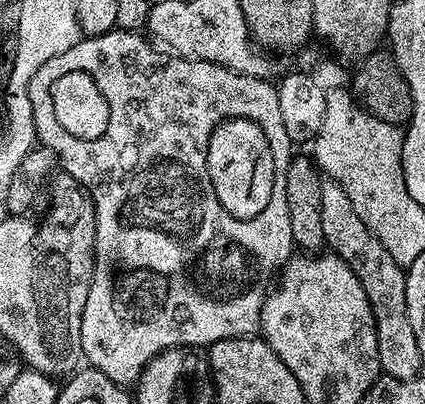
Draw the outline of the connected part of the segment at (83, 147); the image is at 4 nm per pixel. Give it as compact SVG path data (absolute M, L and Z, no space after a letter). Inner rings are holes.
M115 28L106 34L83 37L81 42L68 48L68 52L60 52L60 56L52 56L52 60L42 65L36 72L36 76L32 76L30 87L26 90L32 100L34 133L37 141L45 149L54 153L57 165L64 173L78 181L78 185L89 194L94 205L94 275L88 288L88 298L84 300L84 314L80 316L81 357L85 361L87 358L90 361L87 363L93 369L104 372L108 380L112 380L117 386L127 388L133 387L143 368L157 354L168 348L177 346L209 348L213 342L220 340L257 335L262 325L262 305L271 289L272 279L290 261L292 251L295 249L285 199L285 176L288 175L292 159L292 153L290 153L292 143L288 133L284 130L277 85L264 78L249 78L243 74L237 74L234 70L224 68L220 64L201 62L195 58L177 57L159 48L153 41L145 37L142 39L142 36L141 33L132 30ZM230 118L252 119L264 132L264 136L268 136L268 144L272 148L272 160L274 161L272 200L268 200L268 208L264 208L260 216L251 218L249 222L233 218L228 212L224 212L220 200L216 200L216 192L212 188L206 167L208 140L214 129L221 122L226 122Z

